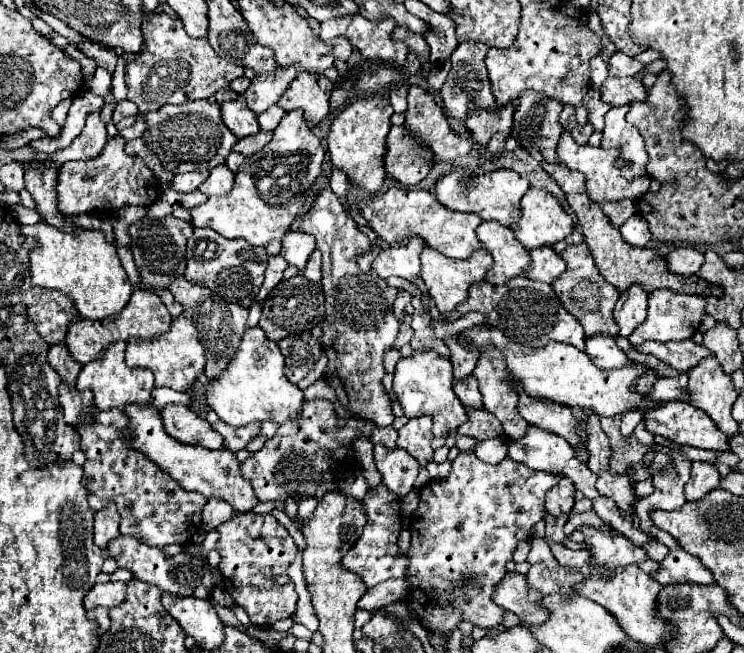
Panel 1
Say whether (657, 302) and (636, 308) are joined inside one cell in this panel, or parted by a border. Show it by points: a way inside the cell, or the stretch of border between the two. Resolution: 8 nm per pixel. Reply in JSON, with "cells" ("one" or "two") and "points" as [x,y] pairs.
{"cells":"two","points":[[628,337],[637,327],[639,327],[640,324],[643,324],[644,320],[646,319],[648,294]]}

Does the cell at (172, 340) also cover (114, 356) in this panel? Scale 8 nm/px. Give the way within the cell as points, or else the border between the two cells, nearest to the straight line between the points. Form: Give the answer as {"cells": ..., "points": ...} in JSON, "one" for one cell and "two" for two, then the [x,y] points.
{"cells":"two","points":[[127,343],[127,350],[125,353],[126,364],[129,367],[140,367],[152,371],[155,378],[155,385]]}

